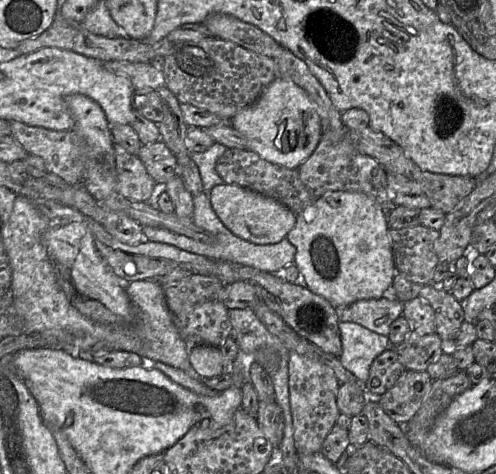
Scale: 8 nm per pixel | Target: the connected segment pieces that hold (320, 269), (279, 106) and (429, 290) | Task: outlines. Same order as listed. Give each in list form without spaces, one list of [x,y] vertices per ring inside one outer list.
[[[328,191],[296,215],[296,224],[286,239],[296,248],[294,264],[302,274],[303,284],[340,308],[362,299],[380,299],[391,287],[398,271],[389,229],[387,215],[373,197],[361,192]]]
[[[277,78],[251,105],[237,112],[230,125],[246,138],[247,149],[261,158],[289,169],[298,169],[315,151],[322,137],[318,106],[296,84]]]
[[[434,284],[423,285],[419,297],[428,300],[435,312],[435,333],[443,341],[452,339],[465,321],[461,302]]]

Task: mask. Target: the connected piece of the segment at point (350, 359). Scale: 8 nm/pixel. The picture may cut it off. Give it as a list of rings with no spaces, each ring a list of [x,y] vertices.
[[[339,321],[338,327],[342,343],[340,363],[365,384],[373,360],[390,347],[389,338],[355,322]]]

